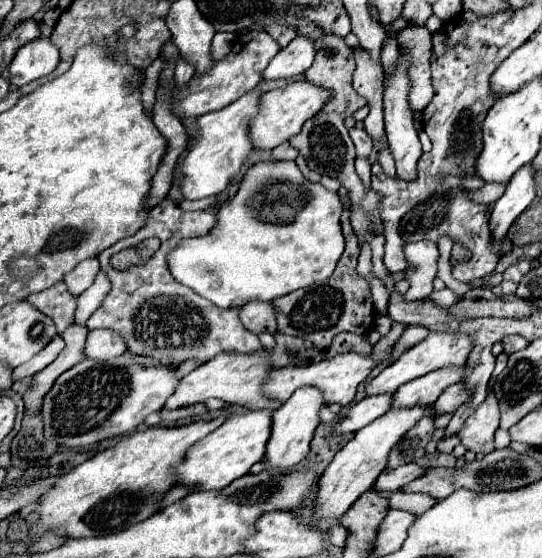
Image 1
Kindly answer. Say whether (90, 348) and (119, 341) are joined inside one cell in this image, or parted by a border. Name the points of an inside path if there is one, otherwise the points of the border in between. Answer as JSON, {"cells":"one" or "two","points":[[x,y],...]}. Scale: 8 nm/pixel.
{"cells":"one","points":[[111,350]]}

